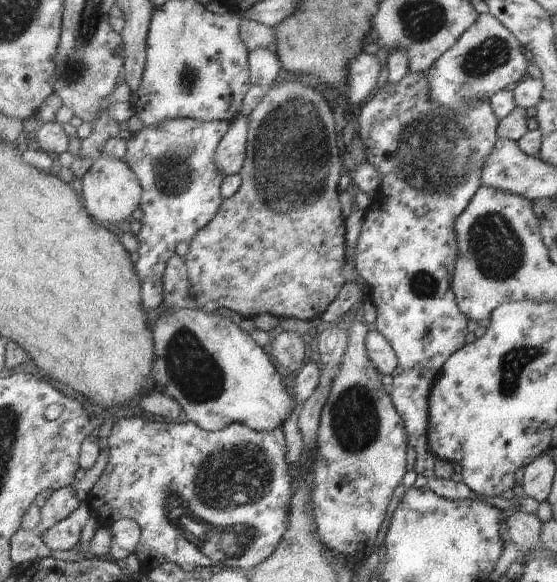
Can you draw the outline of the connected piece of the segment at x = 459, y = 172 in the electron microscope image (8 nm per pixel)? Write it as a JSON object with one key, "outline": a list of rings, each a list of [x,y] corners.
{"outline":[[[410,70],[398,83],[387,82],[360,108],[358,134],[366,148],[366,160],[378,170],[380,187],[365,211],[353,260],[358,274],[370,287],[369,300],[377,307],[377,330],[389,339],[398,356],[399,366],[392,374],[390,394],[401,418],[404,418],[410,436],[408,443],[416,451],[415,471],[418,475],[428,476],[428,487],[435,494],[462,501],[471,496],[472,490],[436,473],[439,458],[432,451],[428,437],[430,401],[432,388],[444,364],[466,345],[469,318],[457,304],[452,289],[460,252],[456,222],[481,188],[484,166],[500,137],[500,118],[489,99],[475,99],[465,110],[443,106],[432,97],[432,80],[427,74],[428,71],[412,73]]]}

